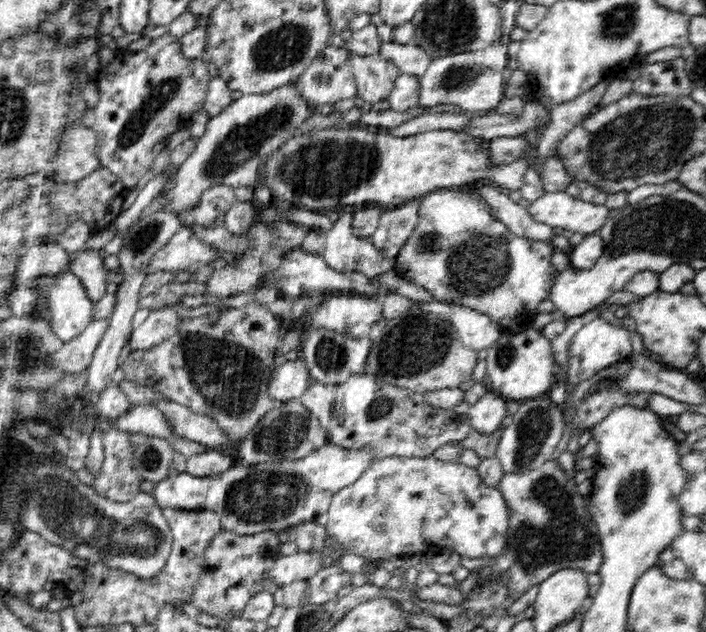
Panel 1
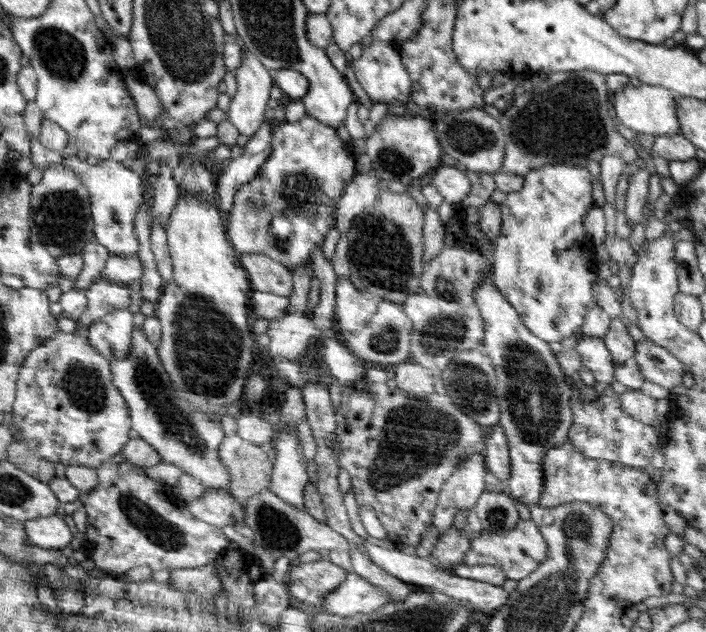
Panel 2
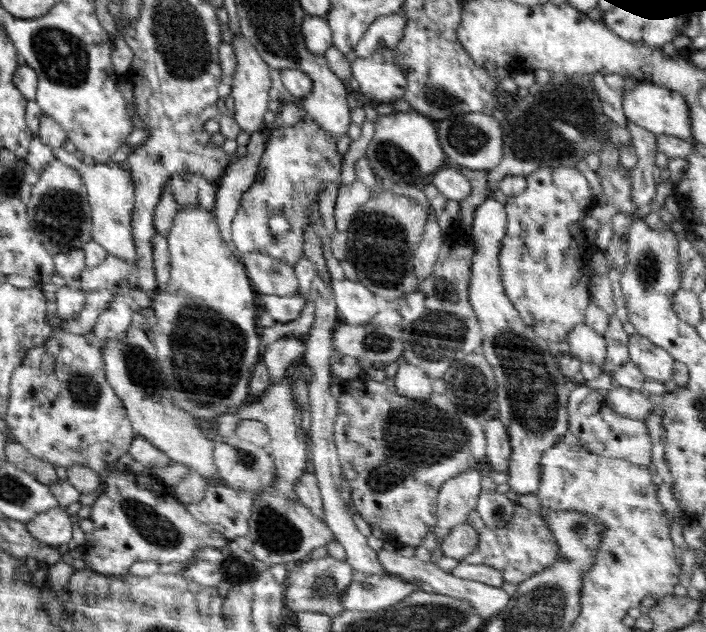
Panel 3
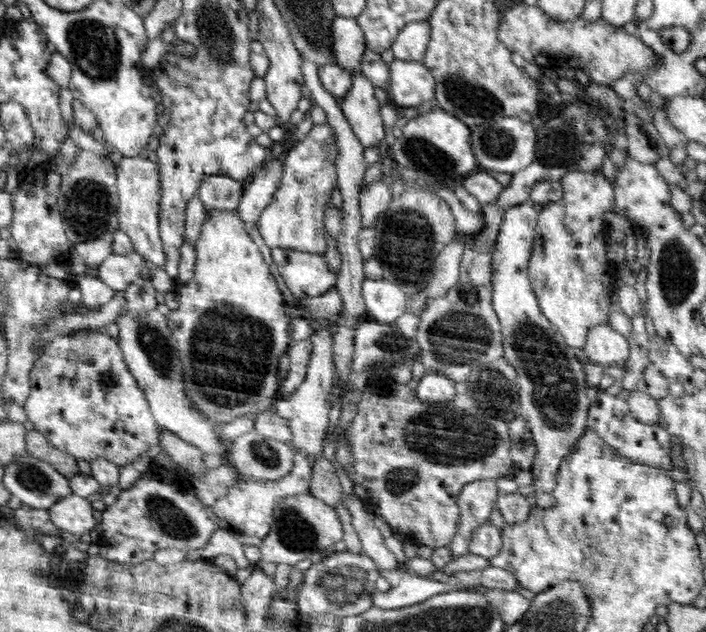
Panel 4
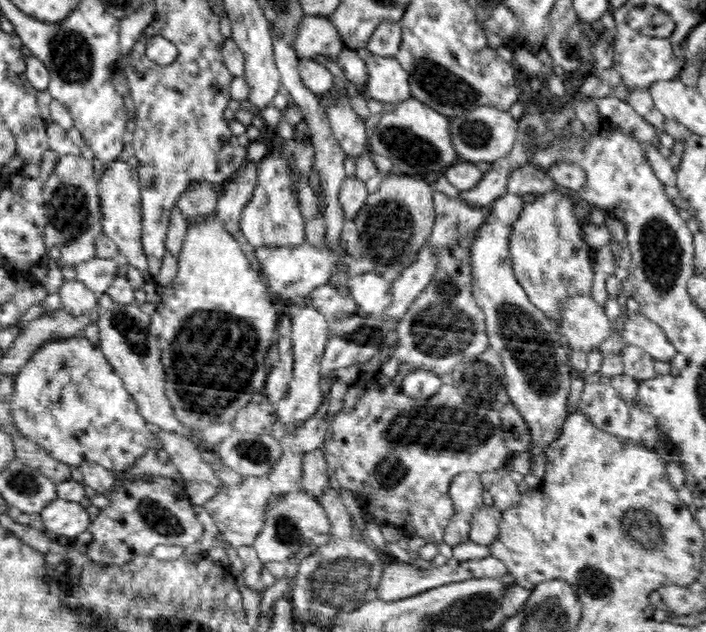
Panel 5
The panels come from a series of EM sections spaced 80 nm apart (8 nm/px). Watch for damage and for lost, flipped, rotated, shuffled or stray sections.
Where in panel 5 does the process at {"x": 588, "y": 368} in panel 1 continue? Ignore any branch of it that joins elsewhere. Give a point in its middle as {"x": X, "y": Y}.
{"x": 387, "y": 80}

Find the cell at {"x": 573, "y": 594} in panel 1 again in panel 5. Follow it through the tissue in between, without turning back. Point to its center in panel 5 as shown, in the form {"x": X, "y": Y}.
{"x": 678, "y": 101}

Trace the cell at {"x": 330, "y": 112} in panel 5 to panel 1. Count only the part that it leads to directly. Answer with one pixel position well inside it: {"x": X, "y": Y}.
{"x": 660, "y": 231}

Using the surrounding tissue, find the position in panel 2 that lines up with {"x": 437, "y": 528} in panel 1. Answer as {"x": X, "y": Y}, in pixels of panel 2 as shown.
{"x": 565, "y": 232}

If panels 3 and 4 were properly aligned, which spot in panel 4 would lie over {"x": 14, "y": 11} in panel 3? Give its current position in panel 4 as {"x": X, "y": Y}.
{"x": 49, "y": 1}

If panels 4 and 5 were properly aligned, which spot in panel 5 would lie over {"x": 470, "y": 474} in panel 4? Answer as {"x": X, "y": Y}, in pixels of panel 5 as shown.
{"x": 461, "y": 465}

